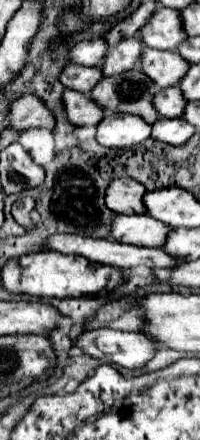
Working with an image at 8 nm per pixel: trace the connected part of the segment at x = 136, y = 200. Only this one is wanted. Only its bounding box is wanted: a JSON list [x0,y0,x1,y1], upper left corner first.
[106,178,146,214]

